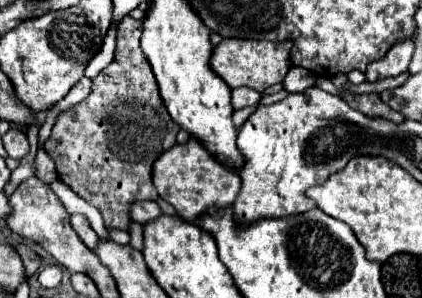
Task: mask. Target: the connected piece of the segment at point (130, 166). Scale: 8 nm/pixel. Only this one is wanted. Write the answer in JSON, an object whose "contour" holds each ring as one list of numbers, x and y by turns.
{"contour":[[124,17,122,23,118,25,116,51,112,63,92,79,92,91,84,101,80,101,78,105,70,107,68,111,56,117,52,135,44,143,46,153,56,163,60,181,66,183,84,201,94,205,102,213,104,223,108,227,124,231,128,231,132,223,130,203,138,203,138,199,150,199,150,201,158,199,158,193,152,185,152,163,176,143,176,133,180,131,180,127,170,119,160,99,152,67,140,49,140,35,142,35,142,21]]}

